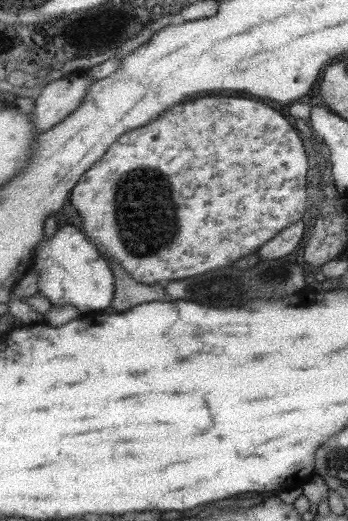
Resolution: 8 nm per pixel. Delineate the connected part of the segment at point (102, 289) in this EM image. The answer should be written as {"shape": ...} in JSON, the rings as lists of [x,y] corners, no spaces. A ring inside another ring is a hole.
{"shape":[[[74,226],[59,228],[52,239],[39,244],[34,269],[39,272],[38,291],[46,295],[53,306],[75,306],[83,316],[104,312],[104,308],[111,306],[115,294],[111,266],[102,251]]]}

